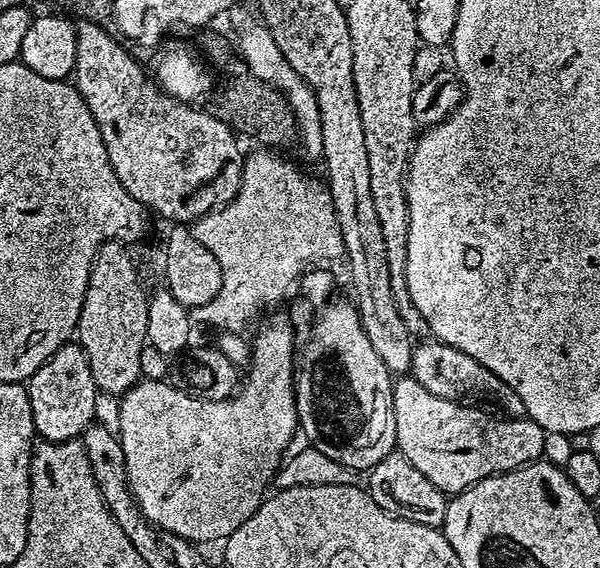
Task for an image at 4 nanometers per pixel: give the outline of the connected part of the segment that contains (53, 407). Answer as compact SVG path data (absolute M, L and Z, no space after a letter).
M69 340L58 347L38 368L38 372L31 374L27 380L28 395L30 396L30 408L34 416L34 428L37 435L46 442L65 442L71 438L80 438L86 427L93 425L96 414L96 397L98 391L94 372L90 370L90 360L86 358L86 352L75 341Z

